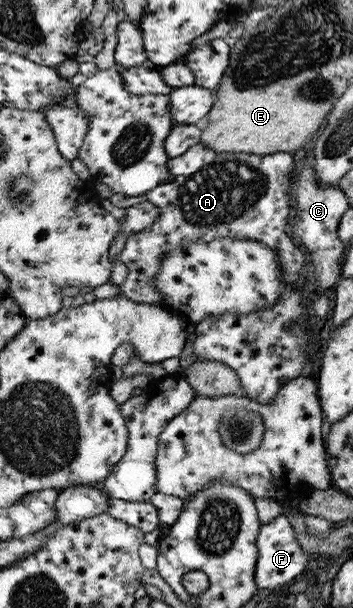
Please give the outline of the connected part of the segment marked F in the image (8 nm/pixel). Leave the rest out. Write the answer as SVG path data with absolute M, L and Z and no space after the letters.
M282 513L260 529L260 569L255 569L255 581L260 581L260 589L279 591L302 573L310 554L297 542L291 521Z

